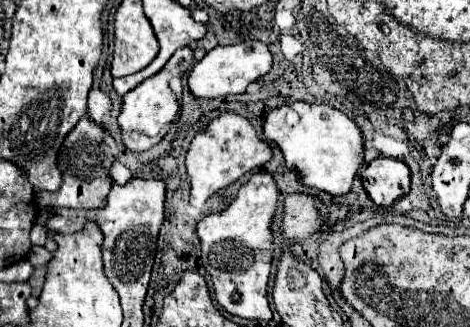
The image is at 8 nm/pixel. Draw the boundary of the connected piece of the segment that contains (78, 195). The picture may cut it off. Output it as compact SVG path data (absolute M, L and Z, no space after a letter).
M88 118L80 120L76 128L66 136L58 166L62 170L62 186L58 192L44 192L40 196L40 204L58 206L58 208L100 208L104 206L104 198L110 192L108 168L114 162L114 154L104 148L104 128L90 122Z

